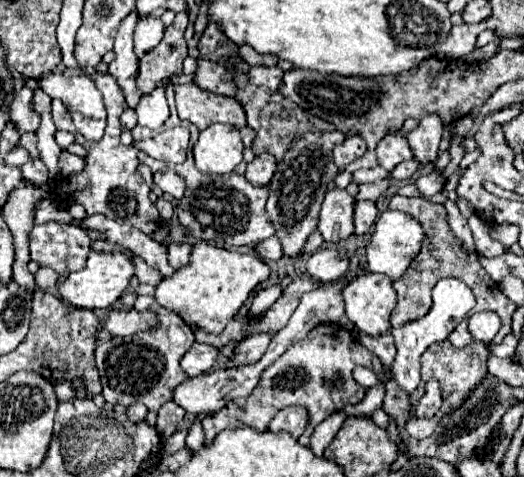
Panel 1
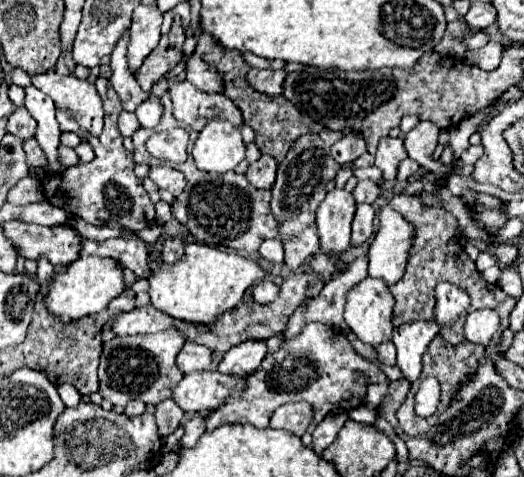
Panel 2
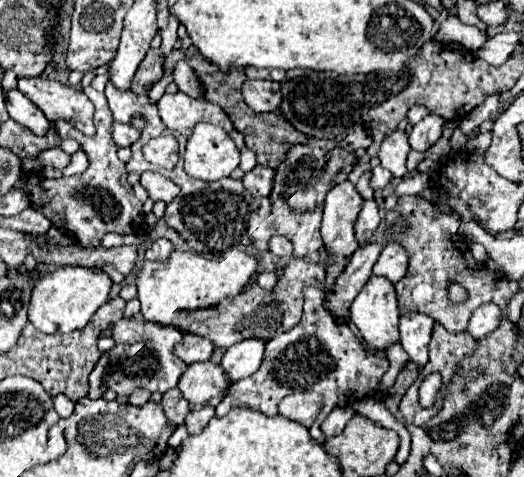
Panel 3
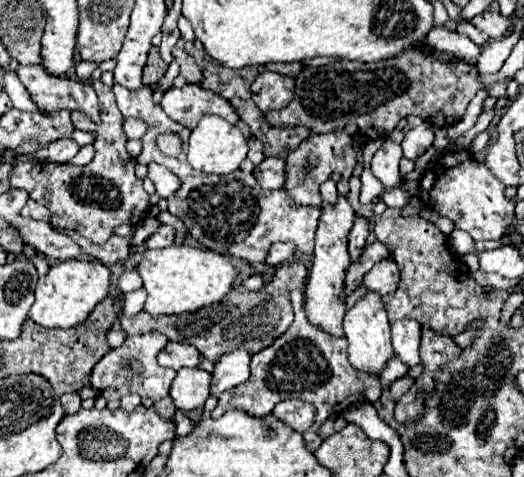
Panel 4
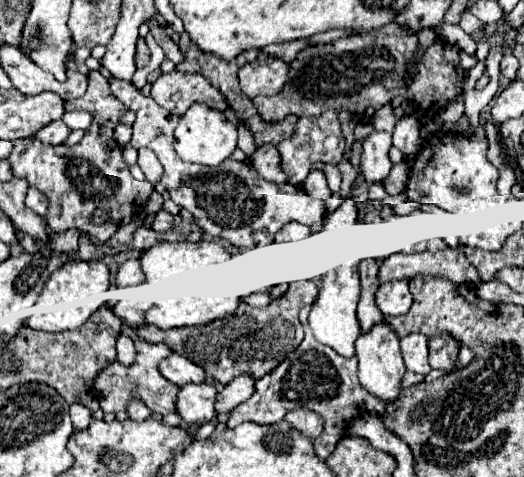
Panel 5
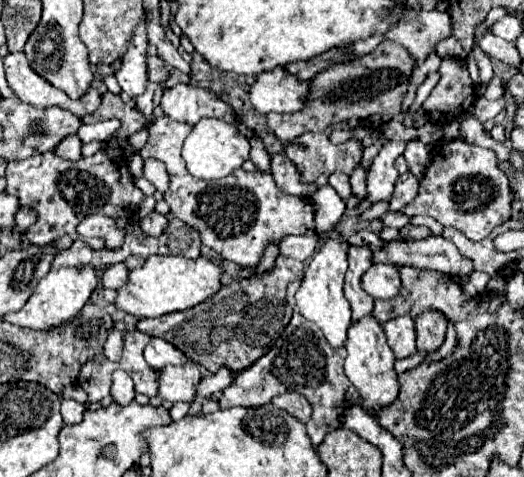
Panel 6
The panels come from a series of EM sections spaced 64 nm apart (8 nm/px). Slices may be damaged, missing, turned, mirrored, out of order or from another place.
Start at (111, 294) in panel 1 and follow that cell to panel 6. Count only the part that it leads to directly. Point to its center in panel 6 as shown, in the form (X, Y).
(59, 297)

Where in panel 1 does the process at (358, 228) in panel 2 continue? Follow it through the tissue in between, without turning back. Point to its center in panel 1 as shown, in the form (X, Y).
(366, 211)

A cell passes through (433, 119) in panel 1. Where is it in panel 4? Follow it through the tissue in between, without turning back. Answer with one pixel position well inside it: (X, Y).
(417, 141)

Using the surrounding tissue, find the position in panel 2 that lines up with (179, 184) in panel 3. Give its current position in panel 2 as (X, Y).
(186, 176)

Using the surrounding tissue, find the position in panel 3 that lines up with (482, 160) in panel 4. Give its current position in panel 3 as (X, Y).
(489, 152)

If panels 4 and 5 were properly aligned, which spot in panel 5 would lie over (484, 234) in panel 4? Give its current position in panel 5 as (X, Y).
(494, 245)

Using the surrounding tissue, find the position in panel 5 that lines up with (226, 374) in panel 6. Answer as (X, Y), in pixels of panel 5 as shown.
(237, 390)

